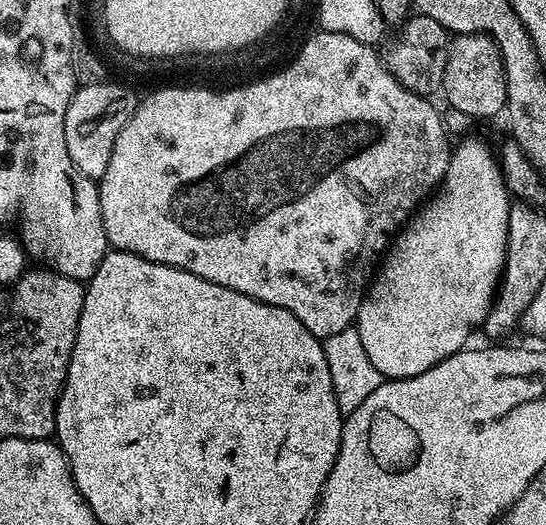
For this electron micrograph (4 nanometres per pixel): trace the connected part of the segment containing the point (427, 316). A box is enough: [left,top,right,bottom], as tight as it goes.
[354,135,510,379]

